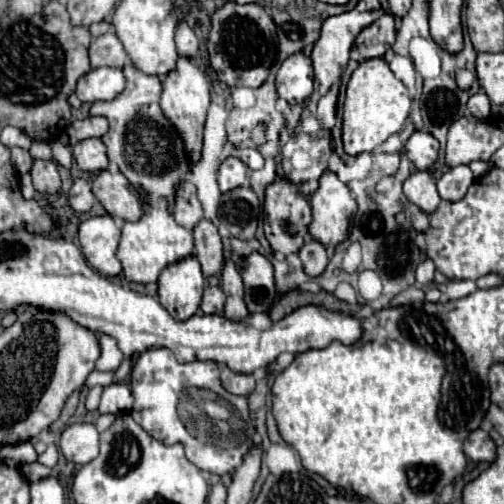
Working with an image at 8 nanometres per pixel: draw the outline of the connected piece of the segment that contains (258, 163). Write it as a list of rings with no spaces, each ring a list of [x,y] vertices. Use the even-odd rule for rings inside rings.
[[[244,149],[240,153],[240,159],[250,167],[250,169],[262,169],[264,167],[264,157],[260,155],[258,149]]]

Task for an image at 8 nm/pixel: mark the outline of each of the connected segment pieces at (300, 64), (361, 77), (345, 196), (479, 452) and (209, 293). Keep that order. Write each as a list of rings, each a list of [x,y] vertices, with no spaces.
[[[294,53],[286,59],[276,75],[276,89],[280,99],[290,105],[302,105],[312,95],[312,61],[304,53]]]
[[[366,59],[352,73],[346,99],[344,99],[344,123],[342,123],[342,143],[348,155],[358,155],[364,151],[374,151],[390,135],[398,133],[410,113],[410,97],[406,85],[394,77],[384,59]]]
[[[326,171],[320,177],[318,189],[310,195],[312,223],[310,235],[324,245],[338,245],[348,237],[350,221],[358,211],[356,199],[352,197],[346,183],[336,173]]]
[[[474,429],[464,443],[464,455],[476,463],[480,461],[492,463],[496,455],[496,445],[484,429]]]
[[[206,287],[204,289],[204,297],[202,297],[202,303],[200,303],[200,309],[210,315],[210,313],[222,313],[224,311],[224,293],[220,287]]]

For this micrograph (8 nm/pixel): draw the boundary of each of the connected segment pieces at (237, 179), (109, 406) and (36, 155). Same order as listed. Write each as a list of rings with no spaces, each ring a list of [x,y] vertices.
[[[228,157],[218,171],[218,185],[220,191],[232,191],[236,187],[240,187],[248,177],[248,167],[238,159],[238,157]]]
[[[124,383],[108,385],[104,389],[104,393],[102,393],[98,411],[100,413],[122,415],[122,413],[128,413],[132,409],[132,403],[134,403],[134,395],[132,395],[132,391],[130,391],[128,385],[124,385]]]
[[[32,143],[32,147],[28,151],[30,151],[32,159],[52,159],[50,143]]]

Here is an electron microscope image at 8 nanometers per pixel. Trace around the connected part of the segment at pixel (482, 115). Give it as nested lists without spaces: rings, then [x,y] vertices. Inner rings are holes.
[[[478,91],[476,95],[470,97],[468,101],[468,109],[476,119],[486,119],[490,115],[490,99],[484,91]]]

